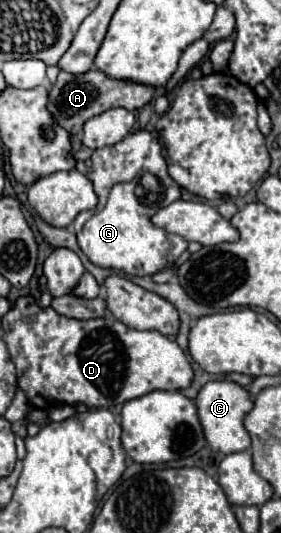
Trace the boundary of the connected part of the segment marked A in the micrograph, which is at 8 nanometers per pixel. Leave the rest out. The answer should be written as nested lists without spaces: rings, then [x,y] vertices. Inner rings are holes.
[[[91,68],[83,74],[67,74],[67,72],[59,72],[55,84],[49,86],[49,102],[47,102],[47,110],[51,112],[51,116],[55,118],[55,122],[59,126],[63,126],[71,136],[83,130],[83,124],[97,116],[103,114],[109,108],[127,108],[127,110],[137,110],[141,106],[145,106],[149,100],[153,98],[153,88],[143,86],[143,84],[133,84],[133,82],[125,82],[125,80],[113,80],[109,76],[105,76],[101,70]]]

